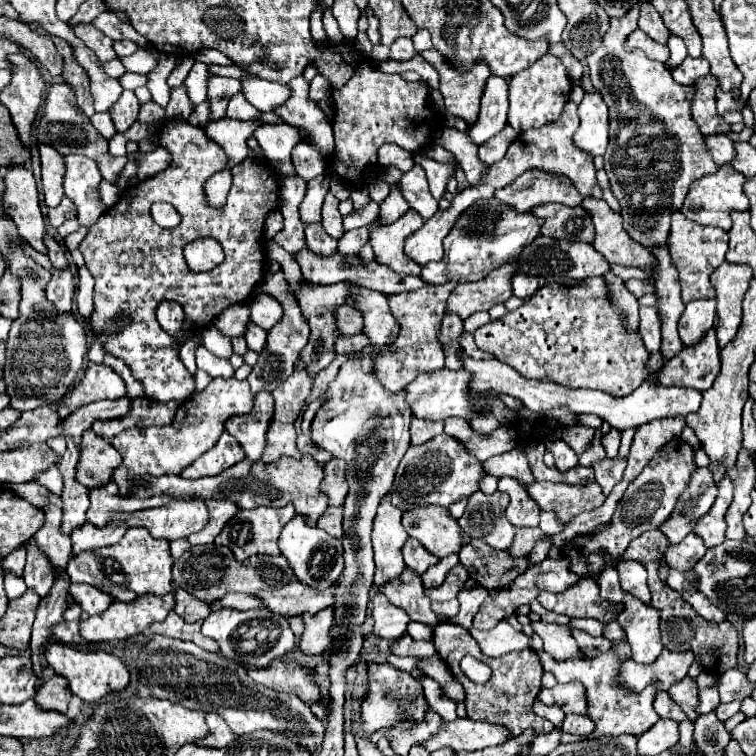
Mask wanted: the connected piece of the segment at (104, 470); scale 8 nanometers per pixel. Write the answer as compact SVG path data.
M86 430L86 434L82 434L76 478L86 488L110 482L112 472L120 466L120 462L122 458L118 450L114 450L108 440L96 436L92 430Z

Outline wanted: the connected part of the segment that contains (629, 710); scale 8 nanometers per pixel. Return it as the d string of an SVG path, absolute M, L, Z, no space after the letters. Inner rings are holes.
M620 642L620 644L616 644L616 648L612 652L600 654L600 656L596 656L592 660L588 660L586 656L576 656L576 658L570 658L566 662L556 662L546 652L540 652L542 668L548 670L548 672L552 672L558 682L566 684L566 682L578 680L578 682L582 682L586 686L588 718L596 724L594 732L590 736L586 736L586 740L590 740L590 738L602 738L602 736L620 736L620 734L640 736L646 730L650 730L650 726L654 726L658 722L658 714L652 708L654 696L656 696L656 688L654 686L648 686L640 694L630 694L630 692L626 692L626 690L622 690L622 688L618 688L614 684L618 668L628 658L630 658L630 646L628 646L628 642Z

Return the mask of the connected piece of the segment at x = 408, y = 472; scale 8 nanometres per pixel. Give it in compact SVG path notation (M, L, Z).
M440 434L426 444L410 446L396 470L396 478L390 490L390 502L402 512L414 510L414 506L444 506L468 498L478 490L478 482L484 478L482 464L468 454L468 450L454 438Z

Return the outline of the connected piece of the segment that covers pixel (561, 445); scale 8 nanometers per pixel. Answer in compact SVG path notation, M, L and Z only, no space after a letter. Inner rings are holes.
M552 440L552 442L546 442L546 448L554 454L554 460L556 460L556 468L566 472L570 468L574 468L578 464L578 456L574 454L574 450L564 442L564 440Z

